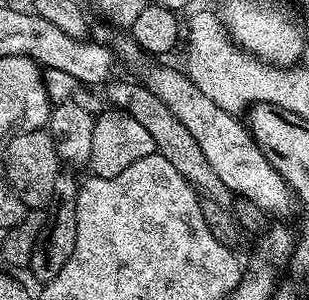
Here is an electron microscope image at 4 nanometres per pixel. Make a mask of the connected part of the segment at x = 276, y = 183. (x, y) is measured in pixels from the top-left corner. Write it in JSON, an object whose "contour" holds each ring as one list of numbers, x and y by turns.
{"contour":[[151,67,145,78,146,86,153,91,173,111,173,116,181,121,192,133,194,140,201,145,206,160,213,167,213,172,221,177,225,185,234,192,238,198,253,201,259,205,268,216,283,215,291,207,293,192,287,183,273,169,265,153,257,145,257,141,250,133,248,124,243,123,238,114,221,109,182,70,175,67]]}

